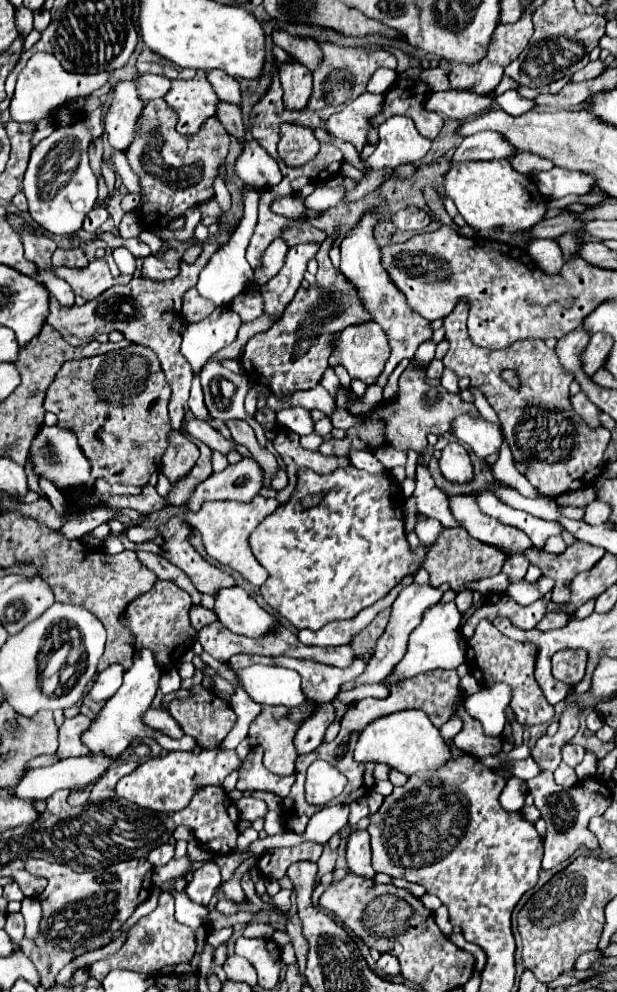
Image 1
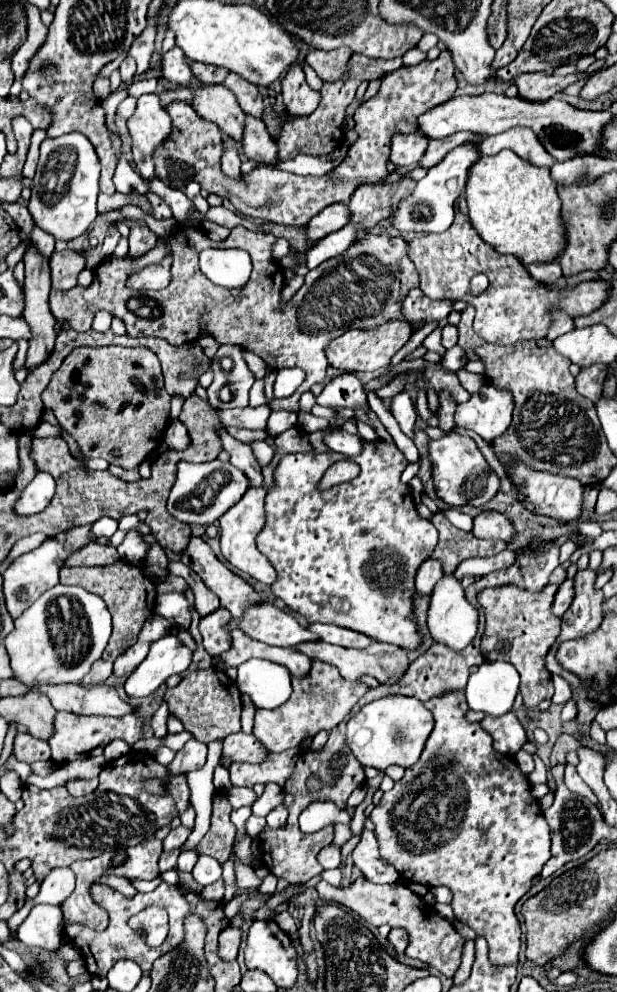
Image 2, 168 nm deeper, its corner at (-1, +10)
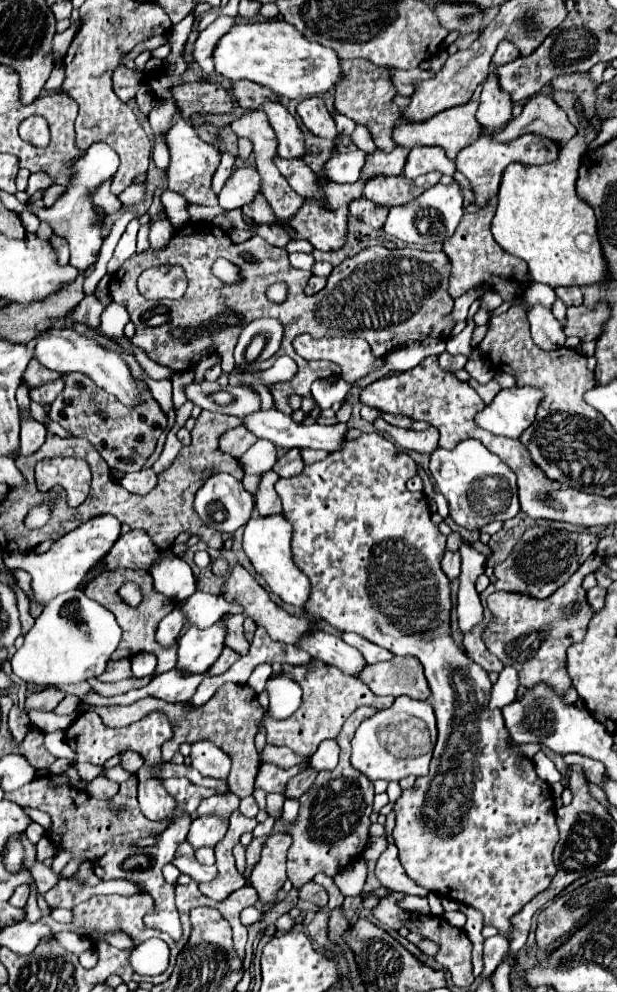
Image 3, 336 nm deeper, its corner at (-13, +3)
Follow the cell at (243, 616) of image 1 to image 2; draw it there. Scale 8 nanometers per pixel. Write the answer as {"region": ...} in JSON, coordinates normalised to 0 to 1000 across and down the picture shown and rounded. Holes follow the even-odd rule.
{"region":[[[426,607],[423,611],[404,611],[394,625],[387,625],[387,633],[420,647],[455,653],[478,653],[488,647],[520,645],[520,641],[491,633],[472,619],[436,607]]]}

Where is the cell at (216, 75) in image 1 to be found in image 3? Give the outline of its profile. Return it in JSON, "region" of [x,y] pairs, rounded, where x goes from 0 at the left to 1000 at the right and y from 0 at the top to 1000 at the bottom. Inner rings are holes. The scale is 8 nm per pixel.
{"region":[[[429,102],[423,108],[436,124],[449,136],[449,154],[462,160],[475,158],[491,158],[494,156],[494,144],[491,144],[491,134],[481,126],[481,122],[468,116],[468,112],[452,104],[452,102]]]}

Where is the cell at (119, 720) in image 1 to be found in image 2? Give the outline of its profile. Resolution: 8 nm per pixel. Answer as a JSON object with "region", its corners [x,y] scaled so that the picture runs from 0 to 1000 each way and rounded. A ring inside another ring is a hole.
{"region":[[[280,639],[248,647],[232,669],[225,669],[225,673],[206,683],[203,698],[216,704],[245,702],[271,681],[300,677],[310,669],[310,663],[313,655]]]}

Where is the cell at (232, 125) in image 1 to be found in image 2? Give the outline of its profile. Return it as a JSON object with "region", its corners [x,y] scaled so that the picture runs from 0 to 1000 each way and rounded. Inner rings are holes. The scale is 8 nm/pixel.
{"region":[[[400,117],[400,127],[397,127],[397,137],[394,137],[394,151],[404,161],[417,161],[420,165],[446,167],[452,163],[449,155],[449,143],[436,137],[429,125],[417,119]]]}

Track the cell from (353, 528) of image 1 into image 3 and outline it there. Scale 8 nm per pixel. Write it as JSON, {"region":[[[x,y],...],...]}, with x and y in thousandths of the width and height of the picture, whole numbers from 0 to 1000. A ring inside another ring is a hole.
{"region":[[[592,436],[588,441],[582,441],[579,445],[559,445],[553,455],[540,455],[530,459],[530,463],[507,467],[507,469],[494,469],[494,473],[488,475],[488,479],[468,481],[468,483],[452,483],[446,487],[446,493],[459,505],[459,517],[465,521],[465,525],[472,525],[475,529],[475,543],[472,543],[472,555],[475,555],[475,564],[481,568],[481,572],[501,582],[504,586],[504,598],[501,604],[494,606],[494,616],[514,624],[530,626],[533,630],[540,630],[549,636],[569,636],[579,638],[592,644],[598,644],[601,648],[611,648],[614,652],[624,652],[627,656],[634,656],[637,660],[669,660],[682,666],[682,670],[689,672],[689,682],[695,686],[699,693],[699,703],[695,709],[705,715],[705,723],[708,723],[708,735],[712,735],[712,745],[702,757],[702,765],[699,765],[699,773],[695,773],[695,781],[679,783],[673,789],[682,789],[682,793],[669,793],[653,797],[653,801],[640,807],[640,836],[637,836],[637,846],[640,852],[647,854],[647,868],[656,874],[656,880],[679,890],[682,894],[708,900],[712,904],[728,904],[737,906],[744,910],[754,910],[767,916],[773,916],[776,920],[783,920],[783,930],[796,932],[809,939],[809,943],[825,945],[825,939],[831,936],[828,924],[838,922],[838,918],[844,918],[870,900],[877,900],[880,896],[890,894],[896,882],[900,882],[900,870],[896,870],[896,854],[903,852],[903,832],[900,832],[900,807],[893,801],[893,793],[870,783],[867,779],[867,771],[857,763],[848,763],[841,759],[825,757],[822,753],[822,735],[815,731],[815,723],[812,717],[783,717],[789,715],[793,709],[793,697],[796,697],[796,686],[789,682],[789,676],[780,674],[773,668],[767,668],[750,654],[744,654],[734,644],[731,644],[731,634],[728,634],[728,616],[731,616],[731,606],[728,606],[728,584],[721,582],[721,578],[715,576],[712,568],[721,559],[721,539],[708,533],[708,529],[699,525],[699,515],[695,515],[695,507],[692,501],[686,497],[666,497],[660,495],[656,487],[660,483],[666,483],[673,479],[673,465],[666,463],[663,457],[656,457],[653,453],[643,453],[637,445],[618,441],[614,436]],[[744,715],[770,715],[770,721],[741,721]]]}

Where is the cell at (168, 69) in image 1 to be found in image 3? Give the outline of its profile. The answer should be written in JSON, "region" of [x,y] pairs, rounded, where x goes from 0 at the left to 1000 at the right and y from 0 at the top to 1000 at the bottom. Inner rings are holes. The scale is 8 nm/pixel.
{"region":[[[378,82],[374,84],[374,90],[378,90],[378,96],[384,100],[384,104],[394,108],[394,110],[420,110],[423,104],[429,100],[452,100],[446,94],[439,94],[433,88],[423,88],[417,84],[407,84],[407,82]]]}

